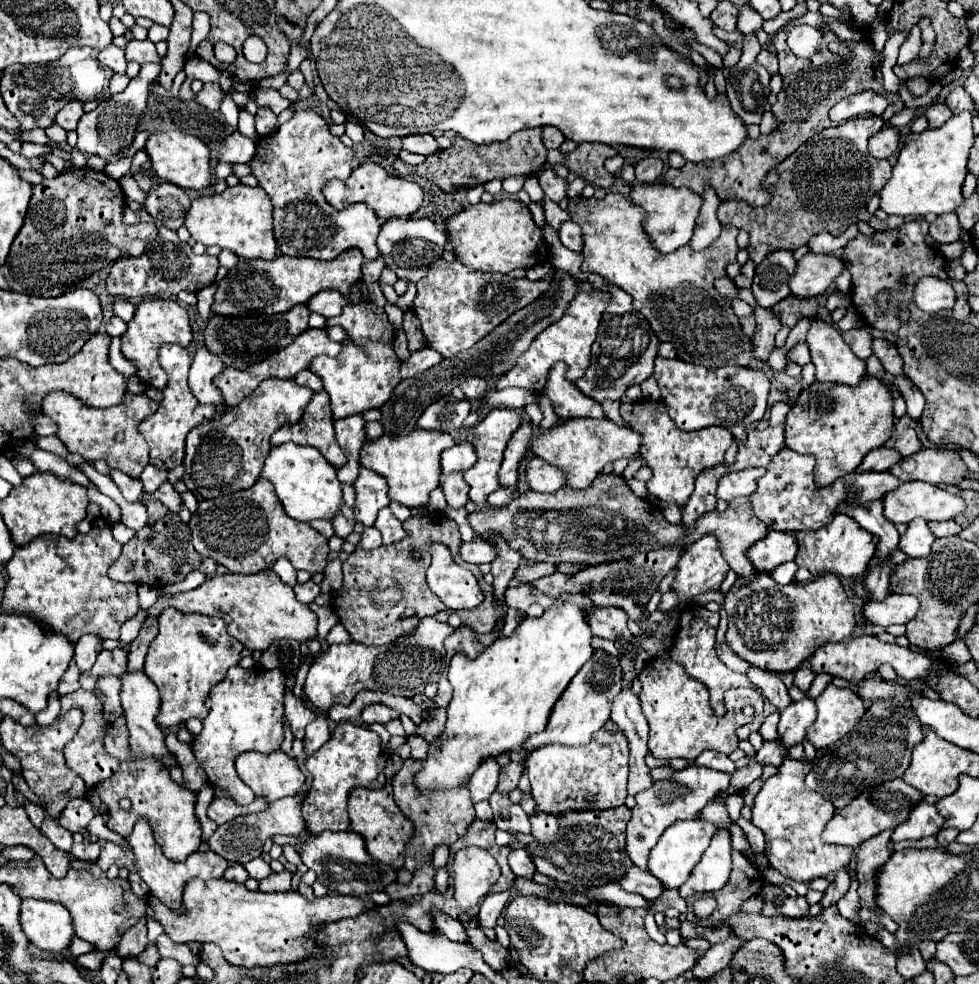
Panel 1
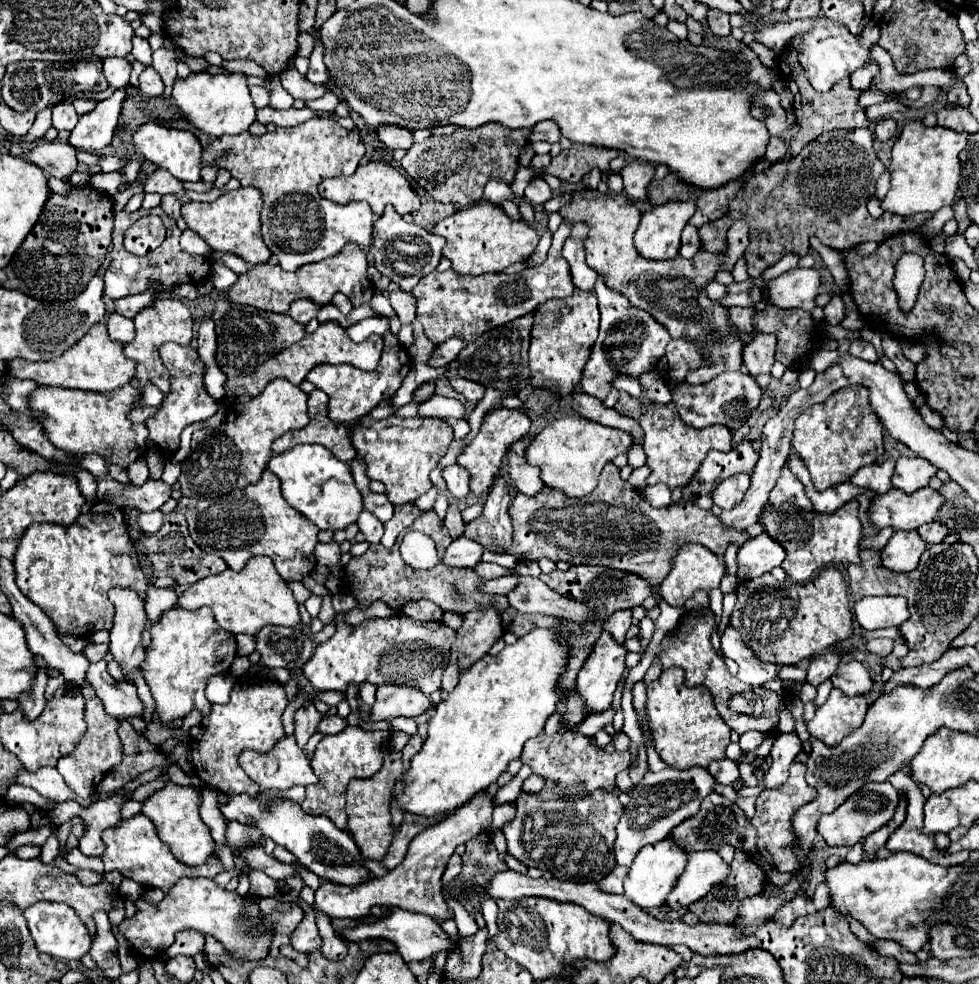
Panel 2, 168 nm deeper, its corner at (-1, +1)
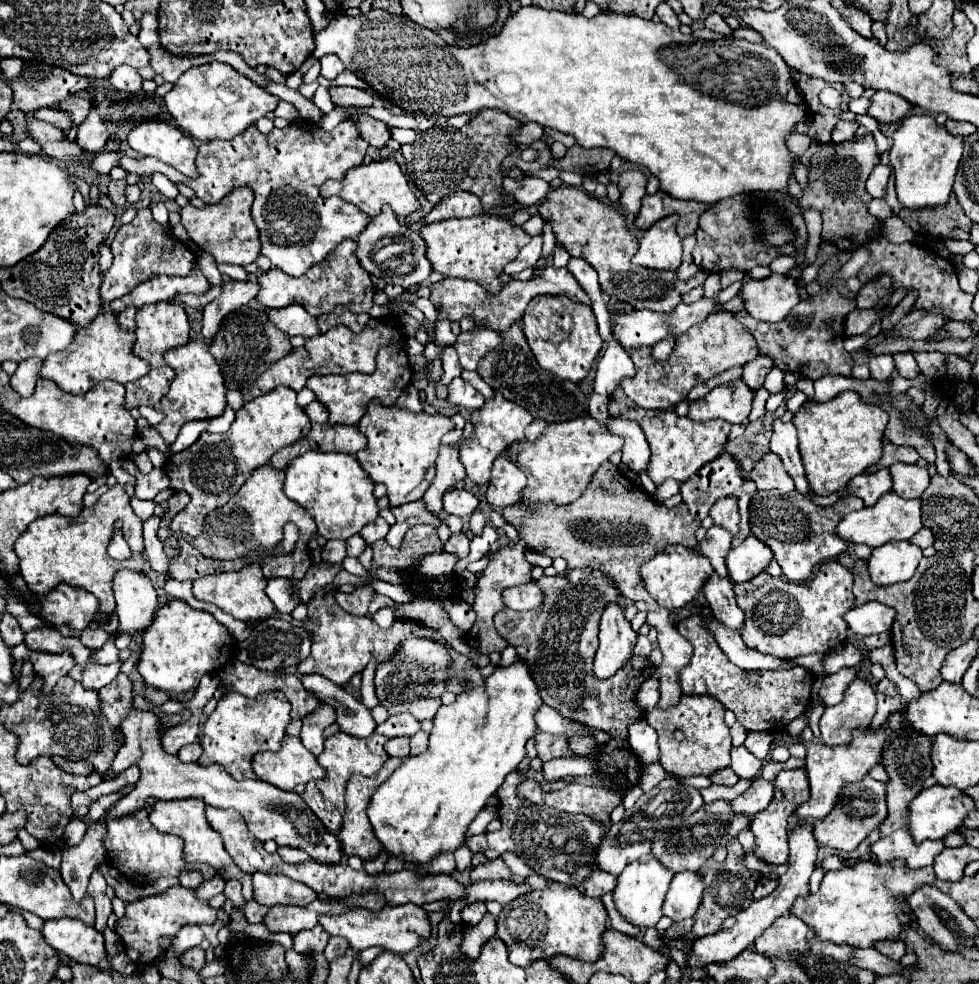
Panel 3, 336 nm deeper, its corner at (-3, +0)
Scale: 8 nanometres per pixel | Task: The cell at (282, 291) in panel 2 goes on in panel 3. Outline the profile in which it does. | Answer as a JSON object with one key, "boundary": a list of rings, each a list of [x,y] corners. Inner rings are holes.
{"boundary":[[[346,239],[320,265],[314,265],[302,277],[286,275],[280,269],[270,269],[258,277],[260,293],[256,299],[268,309],[280,309],[298,303],[312,317],[330,313],[336,305],[346,305],[352,313],[368,313],[372,307],[374,285],[370,281],[370,275],[360,267],[358,259],[354,257],[354,251],[356,251],[356,241]]]}

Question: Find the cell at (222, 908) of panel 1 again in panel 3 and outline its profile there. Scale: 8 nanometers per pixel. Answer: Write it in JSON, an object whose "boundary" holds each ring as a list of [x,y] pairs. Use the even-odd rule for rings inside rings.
{"boundary":[[[176,885],[176,887],[166,889],[160,895],[142,897],[142,899],[128,903],[124,917],[116,921],[114,931],[120,935],[130,961],[136,967],[144,967],[144,965],[158,959],[158,955],[160,955],[158,937],[160,935],[176,935],[178,929],[182,929],[188,923],[204,925],[204,923],[214,923],[214,919],[216,919],[216,911],[206,901],[196,899],[194,889]]]}

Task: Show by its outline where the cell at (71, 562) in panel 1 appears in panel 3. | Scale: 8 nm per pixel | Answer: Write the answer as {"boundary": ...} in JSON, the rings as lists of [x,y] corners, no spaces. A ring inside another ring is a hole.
{"boundary":[[[122,485],[110,487],[100,499],[94,503],[94,507],[84,507],[78,517],[56,517],[48,515],[42,519],[36,519],[24,535],[18,537],[14,551],[20,559],[20,573],[28,585],[28,589],[36,595],[44,595],[52,591],[60,581],[82,587],[90,593],[94,593],[100,601],[100,613],[98,615],[110,615],[114,613],[114,595],[112,595],[112,579],[118,569],[130,567],[134,571],[142,571],[144,567],[144,539],[142,539],[142,519],[132,511],[130,497],[124,491]],[[116,521],[122,521],[122,529],[126,535],[126,541],[132,549],[130,559],[118,561],[108,557],[106,547],[112,537],[112,529]]]}

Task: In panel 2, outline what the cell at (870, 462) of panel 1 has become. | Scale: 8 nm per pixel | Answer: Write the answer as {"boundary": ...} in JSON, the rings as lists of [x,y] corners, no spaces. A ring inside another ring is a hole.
{"boundary":[[[886,460],[882,464],[876,464],[876,462],[866,464],[850,478],[850,482],[856,484],[856,486],[874,490],[876,494],[884,494],[892,488],[890,478],[892,478],[892,472],[894,472],[894,464],[896,464],[896,460]]]}

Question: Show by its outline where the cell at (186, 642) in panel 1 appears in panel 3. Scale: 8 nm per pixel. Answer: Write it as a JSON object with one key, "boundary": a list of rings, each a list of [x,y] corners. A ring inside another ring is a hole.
{"boundary":[[[172,599],[156,611],[152,625],[142,633],[142,653],[136,669],[148,685],[170,693],[184,693],[194,689],[202,675],[214,673],[228,663],[234,657],[234,645],[234,637],[210,613]]]}

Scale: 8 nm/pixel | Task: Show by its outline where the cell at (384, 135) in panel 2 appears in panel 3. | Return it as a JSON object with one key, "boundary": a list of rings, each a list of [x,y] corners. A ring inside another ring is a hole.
{"boundary":[[[348,107],[350,113],[350,121],[356,121],[356,129],[360,133],[360,137],[364,137],[366,143],[374,145],[374,147],[384,147],[384,143],[390,139],[388,133],[388,125],[370,117],[370,115],[360,115],[360,111],[356,107]]]}

